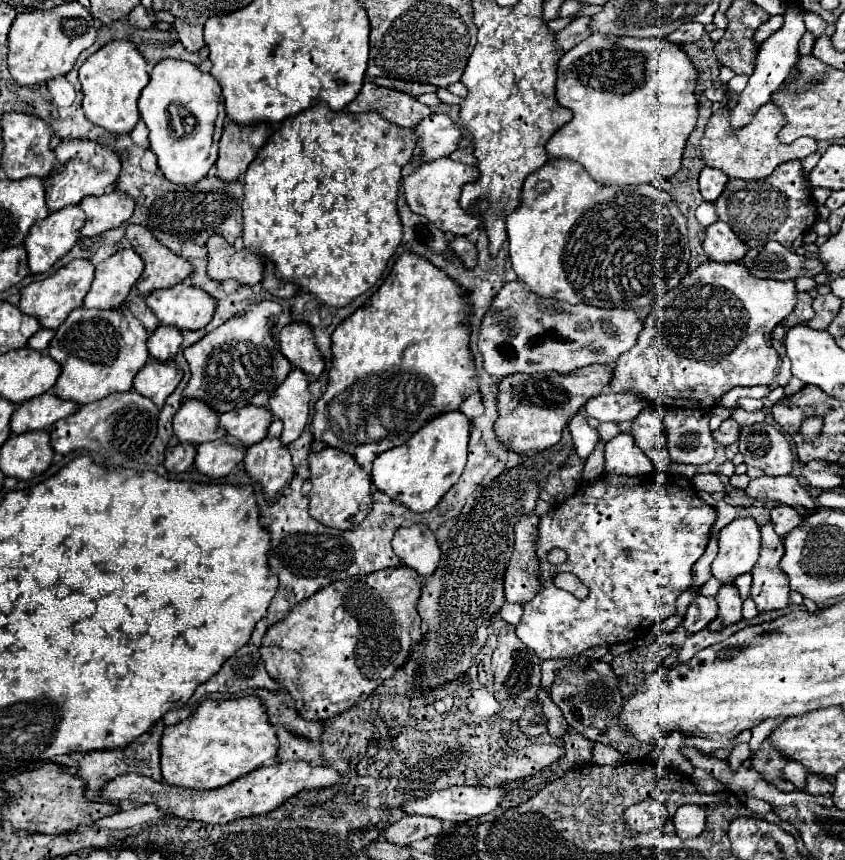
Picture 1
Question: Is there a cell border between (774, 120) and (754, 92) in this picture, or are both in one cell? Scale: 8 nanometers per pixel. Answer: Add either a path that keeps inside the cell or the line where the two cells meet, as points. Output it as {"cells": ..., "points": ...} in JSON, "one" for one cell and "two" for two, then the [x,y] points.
{"cells":"two","points":[[730,108],[730,130],[735,132],[747,126],[752,121],[754,114],[772,100]]}

